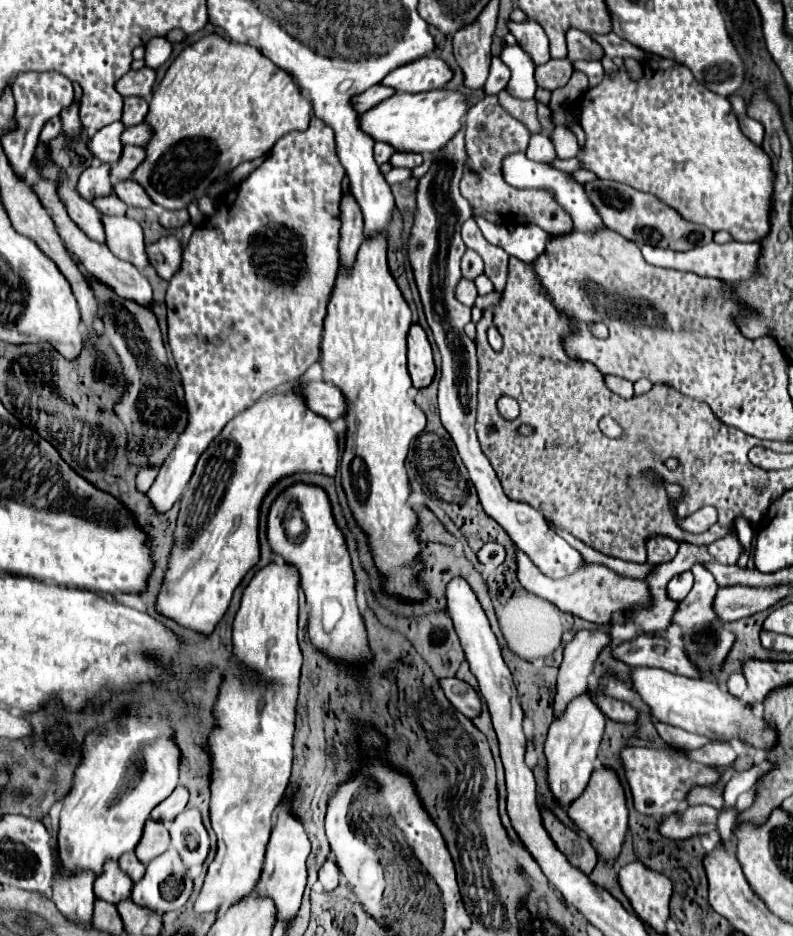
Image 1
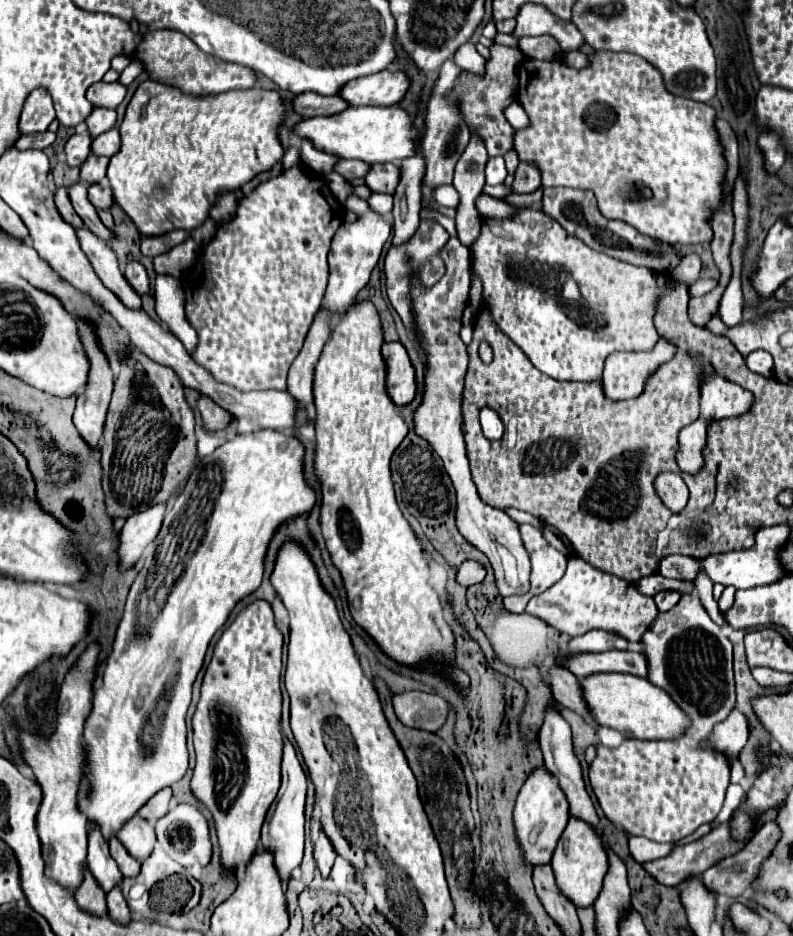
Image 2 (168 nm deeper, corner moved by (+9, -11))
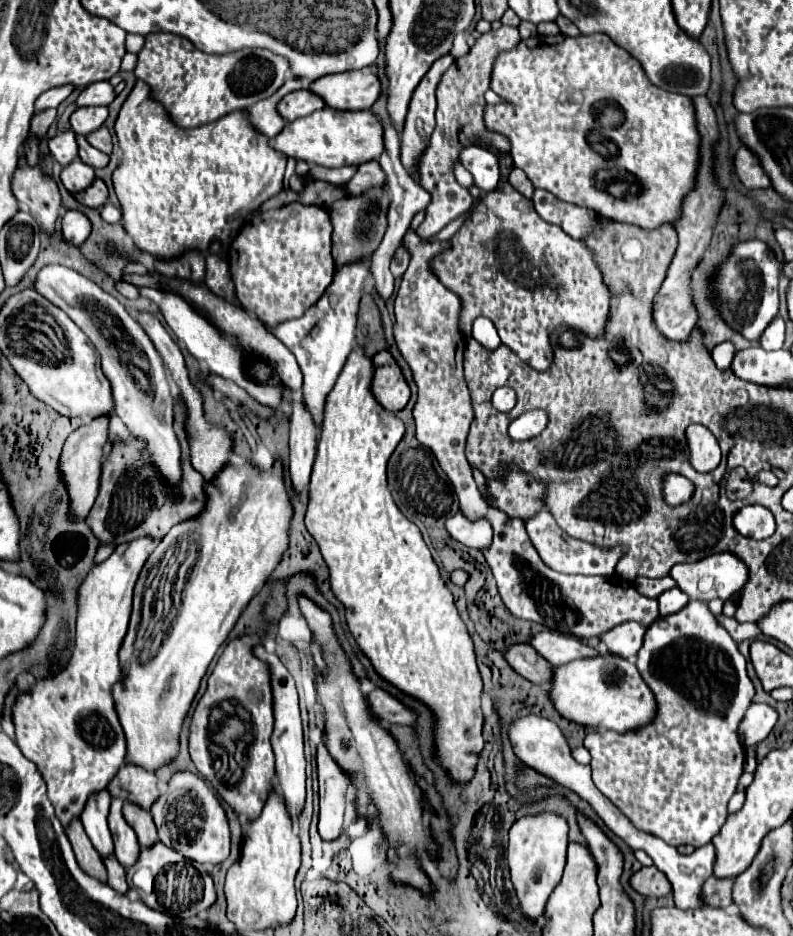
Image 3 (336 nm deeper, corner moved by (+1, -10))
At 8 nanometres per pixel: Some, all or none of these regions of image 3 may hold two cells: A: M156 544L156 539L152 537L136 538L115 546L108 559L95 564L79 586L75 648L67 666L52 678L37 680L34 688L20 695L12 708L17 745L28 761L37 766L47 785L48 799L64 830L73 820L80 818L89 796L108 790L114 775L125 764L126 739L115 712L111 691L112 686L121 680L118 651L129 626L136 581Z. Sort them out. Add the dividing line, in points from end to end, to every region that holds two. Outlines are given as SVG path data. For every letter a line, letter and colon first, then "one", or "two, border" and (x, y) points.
A: one

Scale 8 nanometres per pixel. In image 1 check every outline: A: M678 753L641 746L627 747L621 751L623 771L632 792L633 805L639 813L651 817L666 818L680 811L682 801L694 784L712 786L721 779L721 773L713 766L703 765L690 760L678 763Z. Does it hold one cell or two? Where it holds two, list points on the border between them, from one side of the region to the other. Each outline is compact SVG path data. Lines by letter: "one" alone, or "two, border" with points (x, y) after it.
A: one

